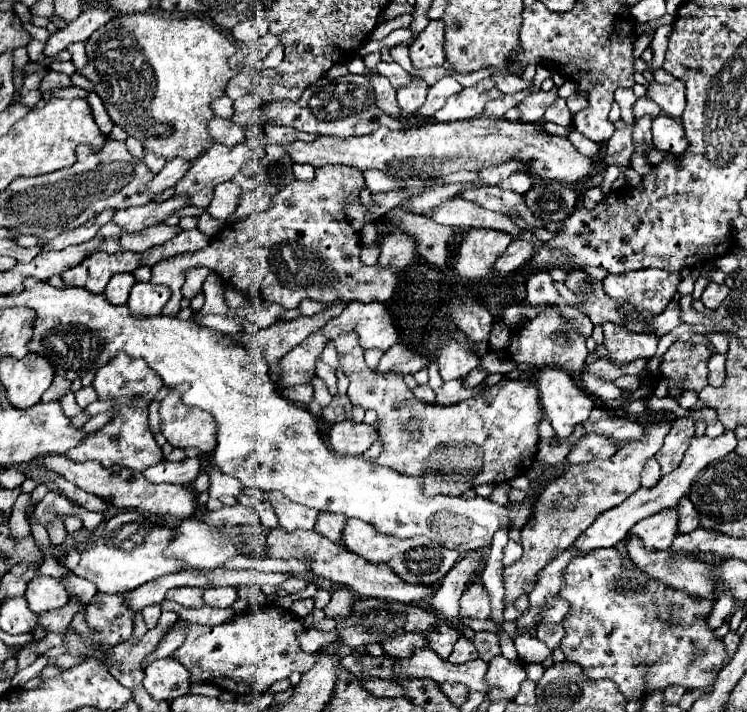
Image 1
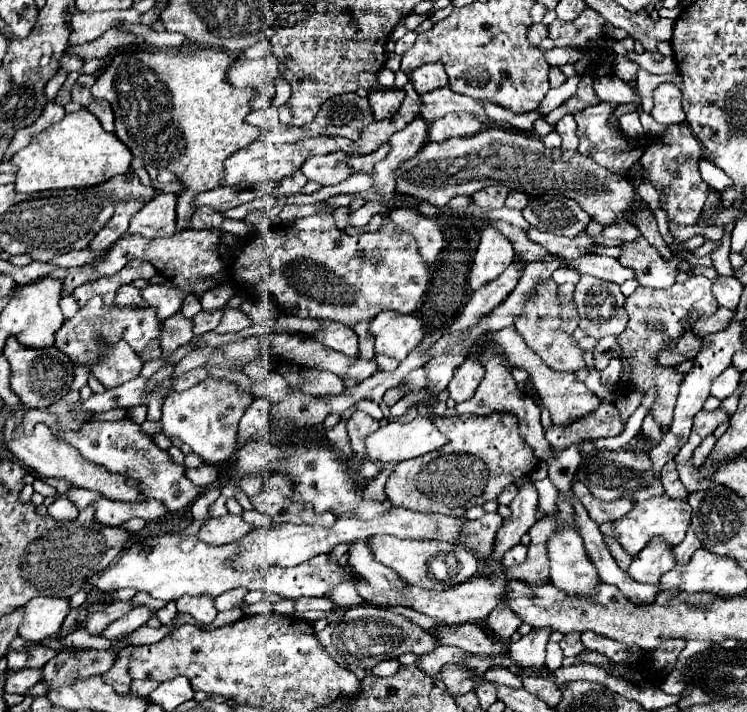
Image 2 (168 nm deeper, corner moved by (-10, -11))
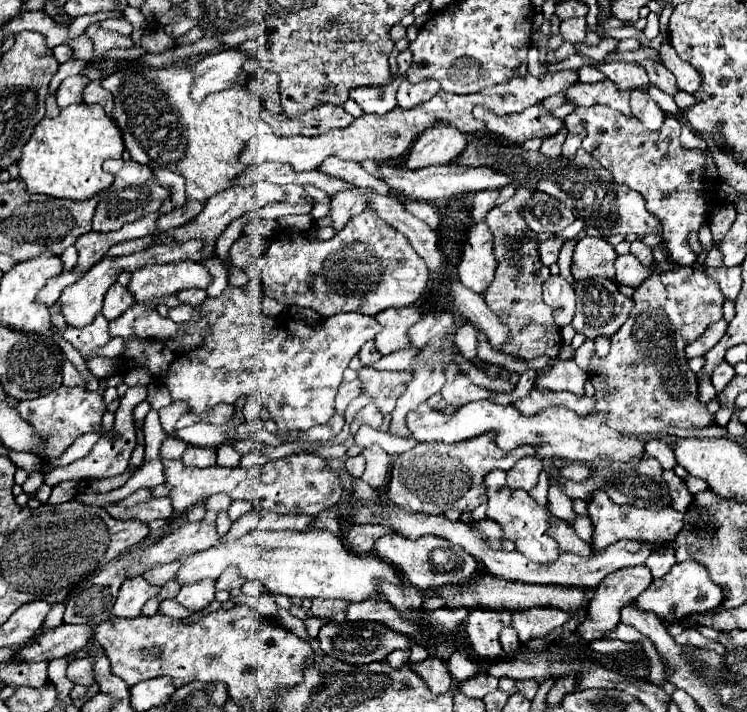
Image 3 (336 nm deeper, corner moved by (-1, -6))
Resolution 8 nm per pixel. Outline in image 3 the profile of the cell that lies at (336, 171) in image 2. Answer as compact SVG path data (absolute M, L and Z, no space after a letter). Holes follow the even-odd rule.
M329 156L325 162L321 162L321 166L317 170L327 172L333 178L341 178L343 182L351 182L355 186L371 186L371 188L379 190L379 194L389 192L389 186L383 180L377 180L371 174L367 174L361 168L361 164L351 162L351 160L343 160L339 156Z

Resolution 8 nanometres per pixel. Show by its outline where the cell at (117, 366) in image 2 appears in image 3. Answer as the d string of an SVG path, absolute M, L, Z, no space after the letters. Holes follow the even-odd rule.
M97 314L95 320L83 328L67 328L63 338L73 344L83 356L83 360L91 360L97 356L97 350L105 346L113 336L107 330L107 318L103 314Z

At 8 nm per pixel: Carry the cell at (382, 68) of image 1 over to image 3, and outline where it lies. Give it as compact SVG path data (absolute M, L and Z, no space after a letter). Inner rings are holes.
M537 104L521 114L505 116L497 116L483 106L475 106L473 116L481 120L487 126L487 130L511 140L513 144L523 144L531 138L549 138L557 134L559 128L563 126L563 120L551 116L549 112L543 112Z

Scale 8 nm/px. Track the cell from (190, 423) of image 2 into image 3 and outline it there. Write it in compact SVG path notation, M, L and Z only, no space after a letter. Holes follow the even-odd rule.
M229 286L219 298L207 298L201 304L201 310L205 312L203 318L179 324L181 332L177 338L165 342L139 338L127 340L127 348L123 352L125 364L149 368L155 378L162 378L173 401L187 402L189 414L199 418L213 412L219 404L237 402L237 398L243 394L263 394L265 408L281 432L309 430L317 424L327 424L327 420L335 414L333 400L339 384L343 382L343 372L347 370L349 360L361 350L365 342L379 334L379 322L375 322L373 316L351 312L323 318L323 326L309 328L285 314L277 318L263 316L259 302L259 298L247 294L243 288Z

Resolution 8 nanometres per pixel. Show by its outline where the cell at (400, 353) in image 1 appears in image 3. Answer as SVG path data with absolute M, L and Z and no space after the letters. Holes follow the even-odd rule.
M551 238L551 240L545 240L539 244L539 260L549 266L551 264L551 258L555 258L557 262L557 256L559 256L559 250L563 246L563 240L561 238Z

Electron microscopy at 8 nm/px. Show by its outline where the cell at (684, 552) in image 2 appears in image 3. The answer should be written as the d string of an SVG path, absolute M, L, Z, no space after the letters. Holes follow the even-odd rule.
M665 544L657 550L651 552L651 556L647 558L647 568L651 570L653 578L663 578L663 574L667 574L671 570L671 566L675 564L675 550L671 544Z

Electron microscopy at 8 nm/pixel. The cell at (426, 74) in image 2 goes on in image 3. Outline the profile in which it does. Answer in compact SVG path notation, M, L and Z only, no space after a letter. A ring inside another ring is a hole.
M403 80L401 86L399 86L399 92L397 92L397 104L401 108L413 108L421 102L427 102L435 92L439 92L439 82L437 80L423 80L423 82L409 82L409 80Z

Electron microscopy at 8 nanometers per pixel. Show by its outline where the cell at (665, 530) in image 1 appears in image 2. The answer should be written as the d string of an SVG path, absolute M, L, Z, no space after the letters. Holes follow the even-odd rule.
M654 541L644 551L640 551L640 555L634 557L634 561L626 573L632 579L636 579L638 583L656 585L658 579L666 571L670 571L674 565L676 565L676 561L672 559L672 549L664 543Z

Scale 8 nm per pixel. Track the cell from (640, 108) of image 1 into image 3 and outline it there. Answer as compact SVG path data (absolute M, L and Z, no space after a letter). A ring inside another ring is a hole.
M611 80L597 82L597 84L583 84L575 82L565 90L567 104L571 106L593 106L593 104L609 104L609 107L632 116L630 112L629 92L617 92L617 86Z

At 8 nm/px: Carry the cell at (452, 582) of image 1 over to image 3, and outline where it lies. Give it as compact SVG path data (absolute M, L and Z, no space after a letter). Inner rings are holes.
M533 456L521 458L509 472L507 472L507 486L511 490L525 490L529 492L537 484L539 470L543 468L541 460L535 460Z

